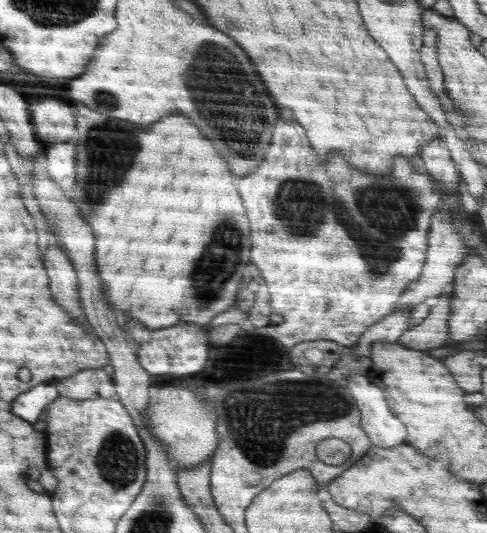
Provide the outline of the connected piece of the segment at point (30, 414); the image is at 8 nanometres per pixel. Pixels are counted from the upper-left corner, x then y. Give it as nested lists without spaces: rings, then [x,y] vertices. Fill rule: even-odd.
[[[58,383],[55,385],[41,385],[33,389],[33,393],[25,393],[25,397],[17,403],[17,415],[25,417],[29,423],[39,423],[47,406],[60,399],[61,393]]]

